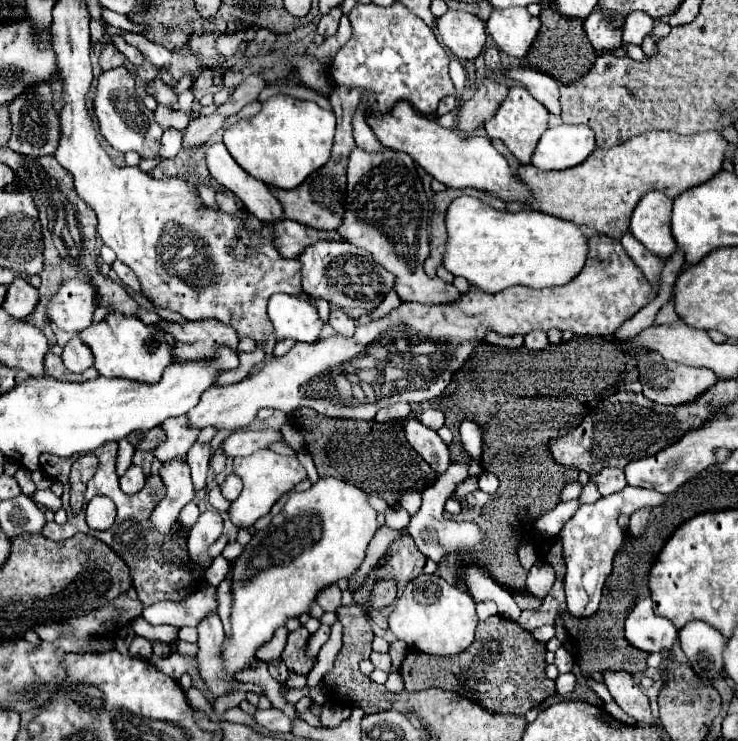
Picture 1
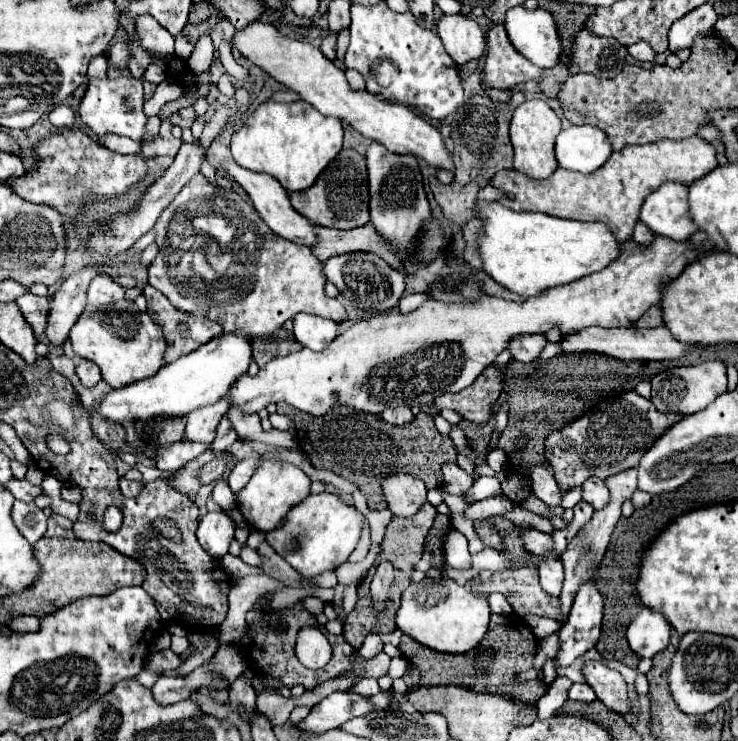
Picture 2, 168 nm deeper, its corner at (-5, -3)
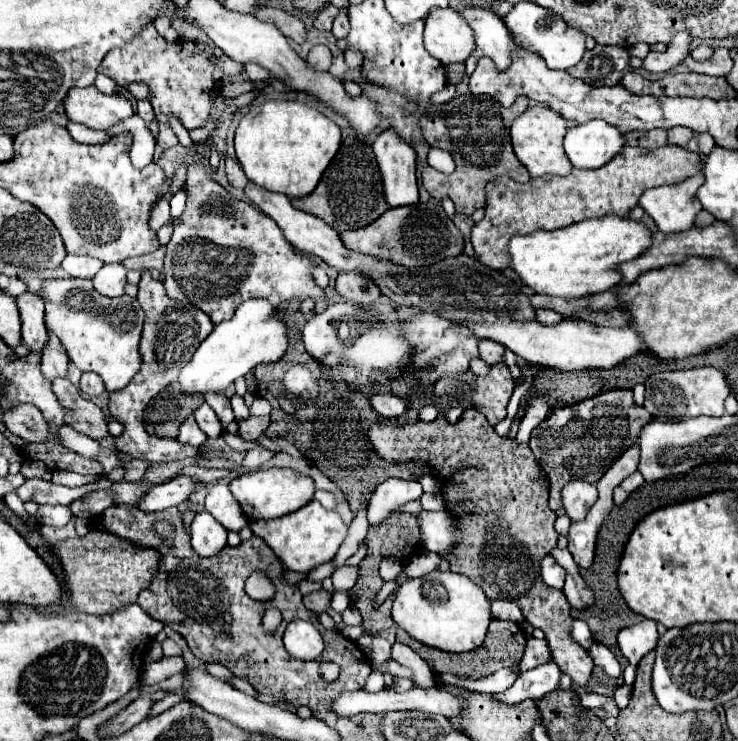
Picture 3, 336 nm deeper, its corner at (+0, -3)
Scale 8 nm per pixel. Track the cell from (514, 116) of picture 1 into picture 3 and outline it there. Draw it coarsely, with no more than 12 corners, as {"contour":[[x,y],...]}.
{"contour":[[545,105],[511,125],[517,159],[531,177],[567,175],[567,119]]}

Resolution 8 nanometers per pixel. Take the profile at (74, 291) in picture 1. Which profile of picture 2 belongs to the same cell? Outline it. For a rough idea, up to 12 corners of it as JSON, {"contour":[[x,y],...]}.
{"contour":[[96,275],[86,291],[88,307],[106,307],[124,297],[124,287]]}

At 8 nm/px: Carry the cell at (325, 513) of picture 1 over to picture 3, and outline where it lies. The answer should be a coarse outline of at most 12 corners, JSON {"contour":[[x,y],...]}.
{"contour":[[319,501],[251,521],[285,569],[309,573],[347,537]]}

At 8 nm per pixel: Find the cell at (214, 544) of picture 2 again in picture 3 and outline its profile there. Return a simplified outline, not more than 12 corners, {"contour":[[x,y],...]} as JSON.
{"contour":[[207,511],[191,523],[191,545],[201,557],[227,545],[227,531]]}

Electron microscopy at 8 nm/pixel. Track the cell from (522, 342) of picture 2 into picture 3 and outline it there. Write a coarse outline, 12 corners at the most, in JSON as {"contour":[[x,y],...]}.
{"contour":[[489,339],[479,341],[479,359],[487,365],[499,363],[503,345]]}

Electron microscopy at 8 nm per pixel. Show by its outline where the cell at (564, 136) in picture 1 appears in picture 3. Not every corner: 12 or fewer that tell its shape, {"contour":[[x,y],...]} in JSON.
{"contour":[[605,121],[571,127],[565,153],[577,169],[599,169],[625,145]]}

